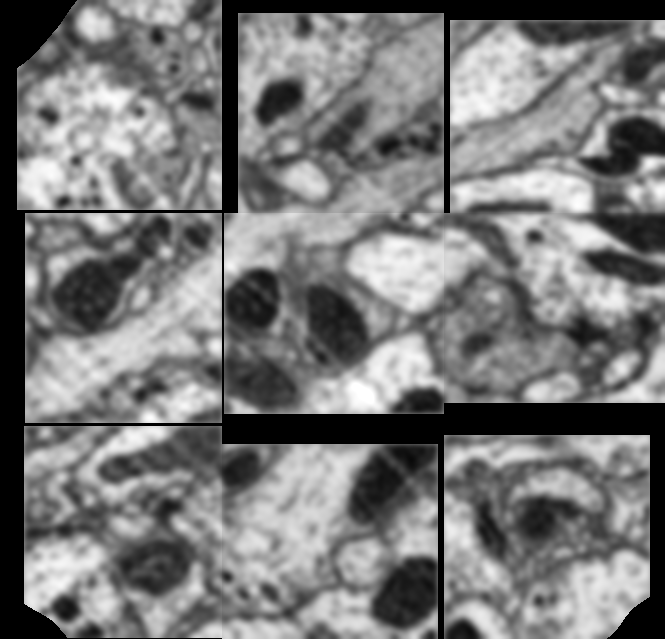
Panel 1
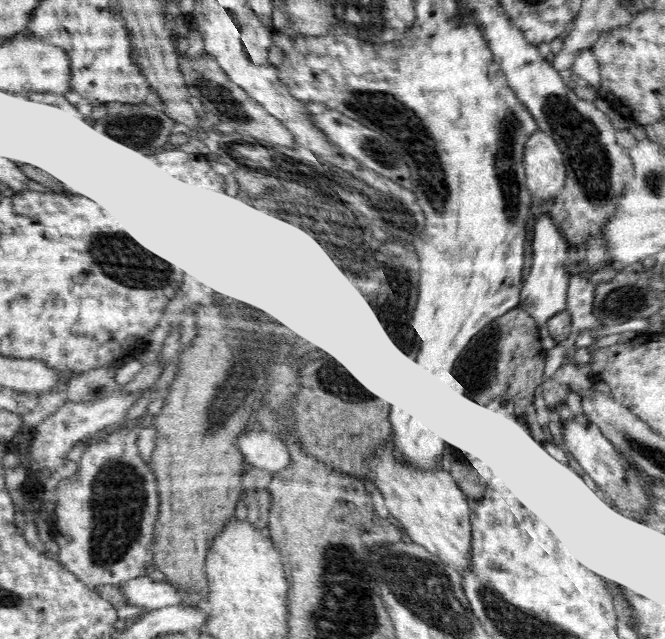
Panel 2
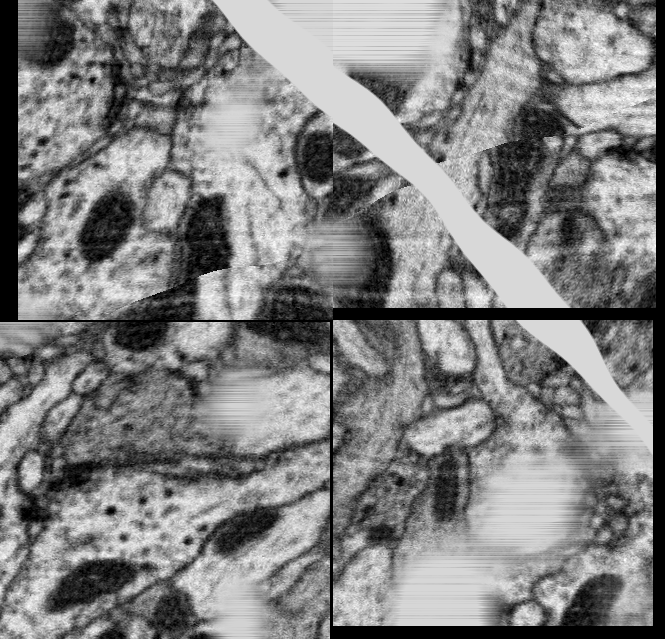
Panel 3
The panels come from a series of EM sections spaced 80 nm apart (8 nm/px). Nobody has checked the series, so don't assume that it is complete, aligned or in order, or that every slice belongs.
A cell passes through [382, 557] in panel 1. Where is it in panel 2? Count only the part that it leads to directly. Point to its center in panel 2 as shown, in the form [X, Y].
[545, 175]

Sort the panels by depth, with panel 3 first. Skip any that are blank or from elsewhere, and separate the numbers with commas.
3, 1, 2

